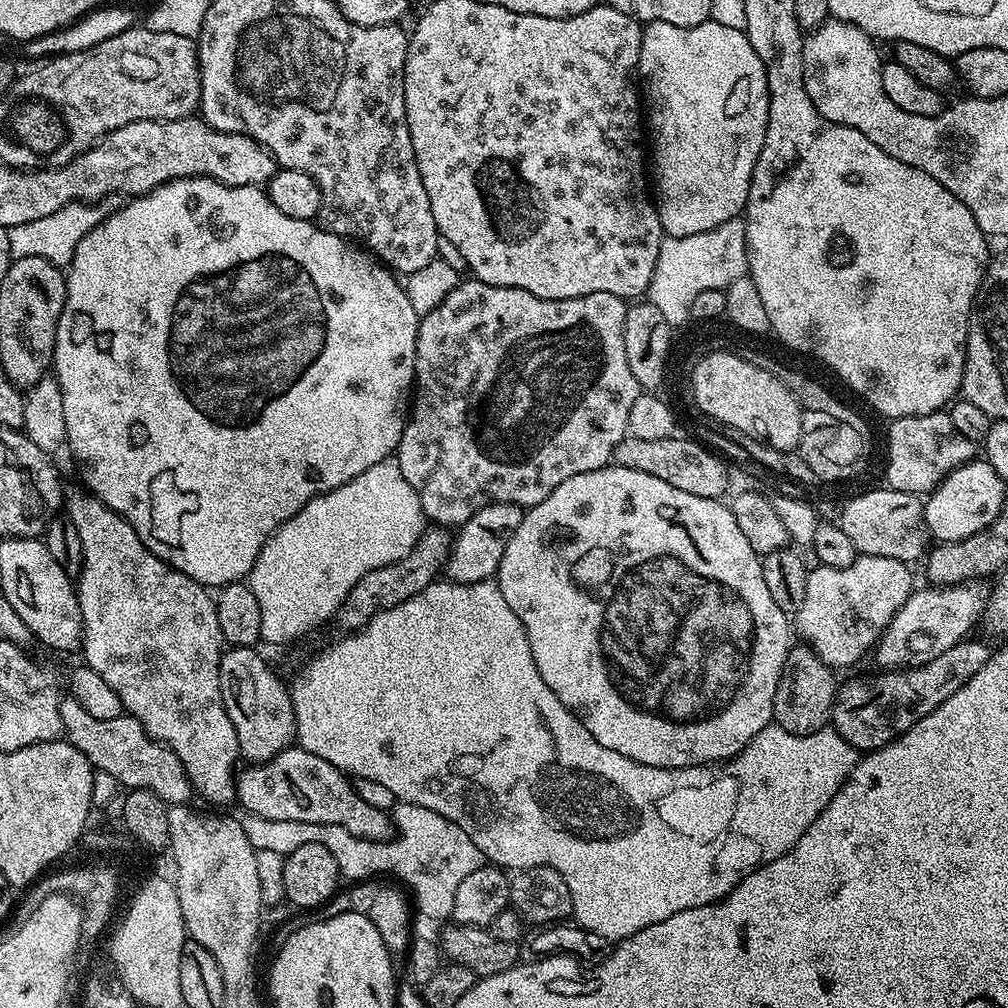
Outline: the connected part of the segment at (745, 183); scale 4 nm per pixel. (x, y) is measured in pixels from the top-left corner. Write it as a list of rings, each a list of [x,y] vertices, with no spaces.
[[[711,18],[698,26],[690,26],[689,28],[670,26],[670,22],[645,23],[642,28],[638,76],[639,79],[644,79],[642,92],[646,97],[646,132],[650,137],[650,172],[654,177],[654,196],[658,201],[660,224],[665,233],[670,236],[702,234],[706,230],[714,230],[714,226],[722,226],[722,222],[730,222],[730,218],[740,216],[748,204],[754,166],[758,162],[758,154],[762,154],[766,126],[768,125],[766,70],[762,58],[758,58],[758,54],[754,54],[754,46],[750,46],[748,33],[733,27],[719,25]]]

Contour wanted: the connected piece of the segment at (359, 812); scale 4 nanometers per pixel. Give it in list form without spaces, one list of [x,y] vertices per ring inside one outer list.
[[[293,746],[279,752],[265,764],[253,764],[239,773],[236,800],[245,813],[264,818],[282,818],[294,822],[333,824],[350,830],[360,839],[386,840],[393,835],[393,817],[370,806],[357,794],[353,781],[330,762]]]

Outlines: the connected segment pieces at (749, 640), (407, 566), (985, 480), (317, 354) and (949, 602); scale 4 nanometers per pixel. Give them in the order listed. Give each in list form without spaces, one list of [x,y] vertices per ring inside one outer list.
[[[609,466],[590,470],[586,474],[574,474],[574,478],[566,478],[566,482],[562,482],[562,486],[555,488],[549,496],[542,498],[542,502],[538,502],[533,508],[525,511],[522,526],[518,526],[518,530],[514,530],[514,538],[510,538],[510,542],[506,546],[506,554],[502,554],[502,562],[496,571],[494,580],[500,585],[502,598],[506,598],[510,610],[514,610],[514,614],[518,614],[518,618],[526,630],[526,638],[530,642],[530,650],[534,654],[538,674],[542,674],[542,682],[546,682],[546,686],[550,686],[550,690],[554,690],[554,694],[559,700],[582,721],[586,730],[590,730],[590,734],[595,740],[602,742],[602,746],[606,746],[606,750],[618,750],[618,754],[626,754],[626,758],[634,758],[634,762],[642,762],[646,766],[658,766],[659,768],[716,766],[739,754],[763,728],[767,728],[773,723],[774,690],[778,690],[778,678],[784,669],[786,654],[790,647],[790,641],[788,641],[790,616],[789,613],[780,609],[778,602],[774,602],[774,598],[770,598],[770,590],[766,587],[766,578],[762,578],[761,557],[752,549],[750,542],[746,542],[746,534],[742,534],[738,522],[734,522],[734,514],[727,503],[710,498],[698,498],[698,494],[686,494],[686,490],[677,490],[676,487],[670,486],[670,482],[662,482],[662,478],[654,478],[654,474],[642,474],[642,470]]]
[[[425,527],[414,550],[410,550],[410,554],[406,554],[406,558],[402,558],[396,564],[382,566],[378,570],[370,570],[370,574],[366,574],[366,578],[358,578],[354,590],[350,590],[350,594],[346,594],[344,604],[338,613],[338,621],[340,620],[344,630],[362,629],[368,625],[370,618],[388,612],[394,606],[398,606],[402,602],[414,598],[422,590],[426,590],[426,586],[434,583],[437,577],[445,571],[453,539],[453,533],[447,527]]]
[[[973,458],[968,463],[958,466],[942,483],[927,493],[923,501],[924,526],[931,539],[936,542],[958,542],[986,530],[994,518],[1000,516],[1006,503],[1004,496],[1006,481],[983,458]]]
[[[191,176],[181,180],[172,180],[168,184],[158,186],[144,196],[138,196],[127,201],[125,206],[117,207],[101,224],[94,226],[78,242],[72,255],[72,263],[66,269],[66,302],[62,306],[62,314],[58,318],[56,337],[54,338],[54,354],[52,355],[51,371],[56,377],[58,386],[62,386],[62,410],[66,413],[66,434],[68,435],[67,451],[72,451],[74,459],[80,463],[80,476],[88,483],[87,491],[110,510],[114,510],[130,526],[134,526],[134,534],[142,538],[142,542],[160,560],[170,565],[174,570],[186,574],[194,582],[203,584],[209,590],[219,590],[225,584],[235,584],[243,581],[252,572],[254,562],[262,550],[262,546],[283,526],[306,502],[310,502],[323,492],[334,490],[370,470],[370,466],[378,466],[378,462],[389,459],[400,446],[404,421],[410,415],[410,397],[414,392],[416,379],[416,335],[420,329],[420,316],[410,306],[410,298],[405,285],[400,284],[395,275],[381,261],[373,258],[363,247],[349,242],[343,236],[317,226],[311,220],[290,218],[270,202],[267,191],[263,187],[247,184],[246,186],[230,186],[209,176]]]
[[[967,580],[961,584],[917,587],[894,614],[888,628],[881,634],[874,657],[884,670],[916,668],[938,658],[950,646],[969,635],[972,626],[983,617],[988,601],[989,585],[983,580]]]

